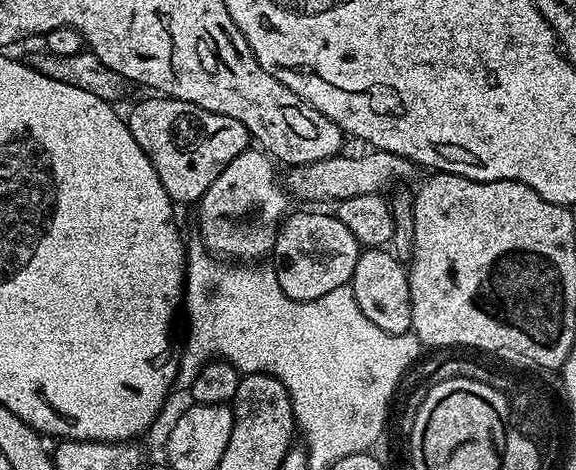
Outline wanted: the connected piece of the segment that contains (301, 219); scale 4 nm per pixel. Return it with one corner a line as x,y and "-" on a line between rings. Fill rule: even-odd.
292,212
281,224
275,239
273,270
278,284
291,300
316,300
338,287
346,287
357,269
361,244
334,214

